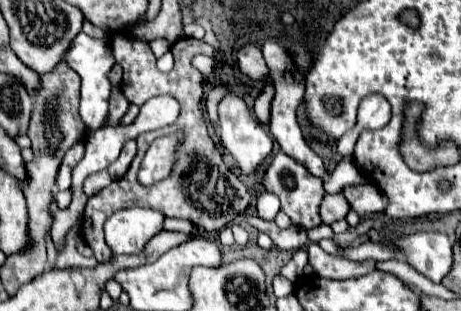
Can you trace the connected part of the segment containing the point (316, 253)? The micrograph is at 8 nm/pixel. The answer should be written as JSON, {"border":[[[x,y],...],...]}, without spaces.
{"border":[[[316,243],[308,245],[308,263],[314,267],[314,273],[326,279],[352,279],[352,277],[362,277],[372,271],[376,271],[376,261],[348,261],[342,257],[334,257],[324,253]]]}

